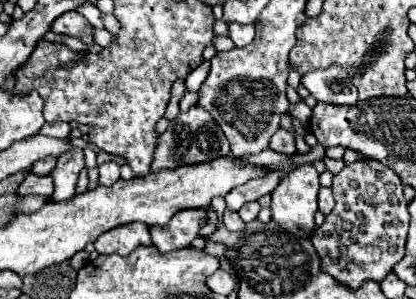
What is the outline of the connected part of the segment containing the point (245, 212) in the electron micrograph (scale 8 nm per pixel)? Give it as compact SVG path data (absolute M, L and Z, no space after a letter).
M249 202L239 210L239 216L243 222L253 222L257 218L257 212L261 210L261 206L257 202Z

